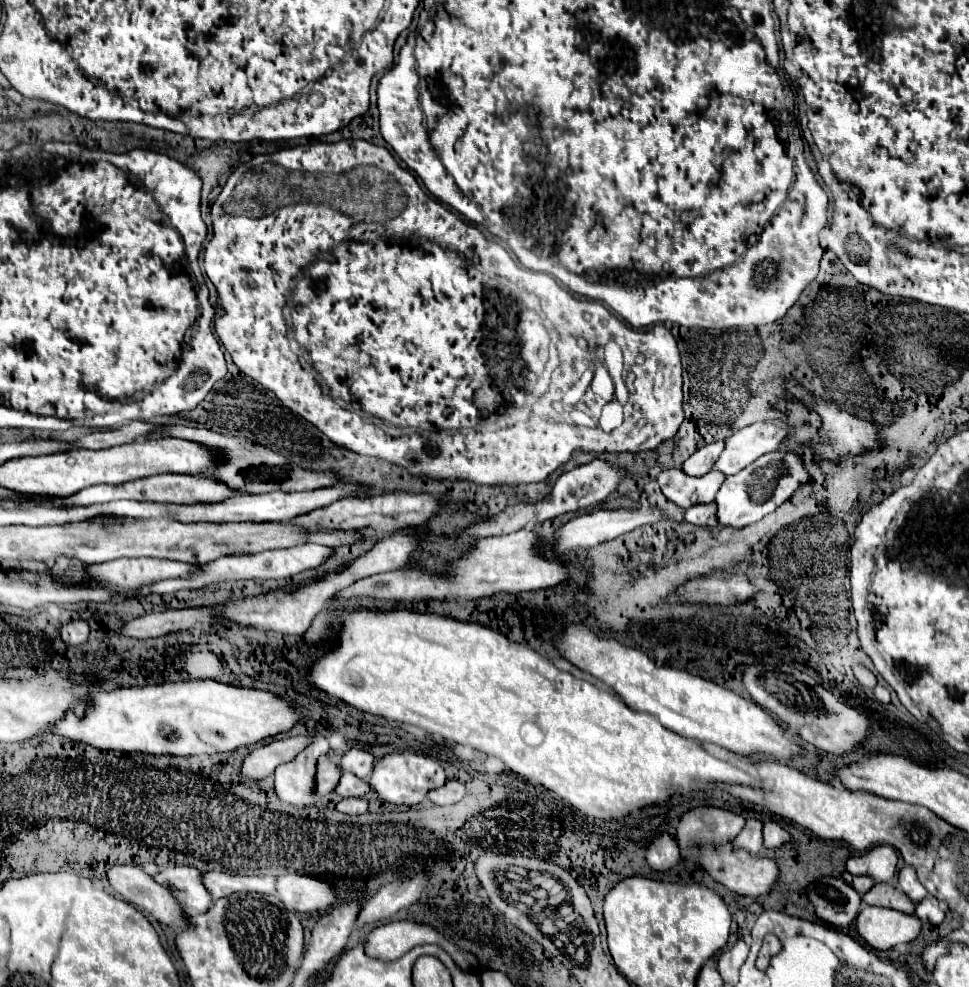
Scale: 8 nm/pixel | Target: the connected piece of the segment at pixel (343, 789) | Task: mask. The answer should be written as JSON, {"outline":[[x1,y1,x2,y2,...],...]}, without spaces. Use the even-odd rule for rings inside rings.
{"outline":[[344,772,342,778,340,778,340,782,338,782,338,786,334,788,334,792,340,798,360,798,360,796,364,796,364,794,370,792,370,786,364,780,352,776,350,772]]}

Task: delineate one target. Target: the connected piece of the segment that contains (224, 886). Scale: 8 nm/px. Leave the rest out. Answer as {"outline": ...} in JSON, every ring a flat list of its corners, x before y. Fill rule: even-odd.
{"outline":[[210,870,204,874,204,884,214,898,224,898,234,892,260,892,276,894,276,878,264,878,264,870,259,874,236,874,236,872,216,872]]}

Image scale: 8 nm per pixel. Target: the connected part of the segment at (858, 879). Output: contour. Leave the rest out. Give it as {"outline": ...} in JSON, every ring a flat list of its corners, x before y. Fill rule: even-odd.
{"outline":[[844,876,846,880,850,880,850,886,862,896,862,894,866,894,870,888,872,888,872,880,868,880,866,876,852,876,852,878,848,878,848,876]]}

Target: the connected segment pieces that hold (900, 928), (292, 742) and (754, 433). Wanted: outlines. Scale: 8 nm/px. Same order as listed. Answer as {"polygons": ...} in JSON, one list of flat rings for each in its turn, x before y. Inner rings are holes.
{"polygons":[[[864,906,856,916,856,932,868,942,868,946,888,950,896,944,912,942,920,934,920,920,890,908]],[[308,736,272,740,270,744,252,750,244,758,240,772,248,780,264,780,276,770,278,764,292,760,292,756,296,756,296,752,300,752,308,742,310,742]],[[784,420,754,422,734,432,726,440,726,448,714,466,726,476,736,474,762,454,776,450,788,438,788,434,790,426]]]}

